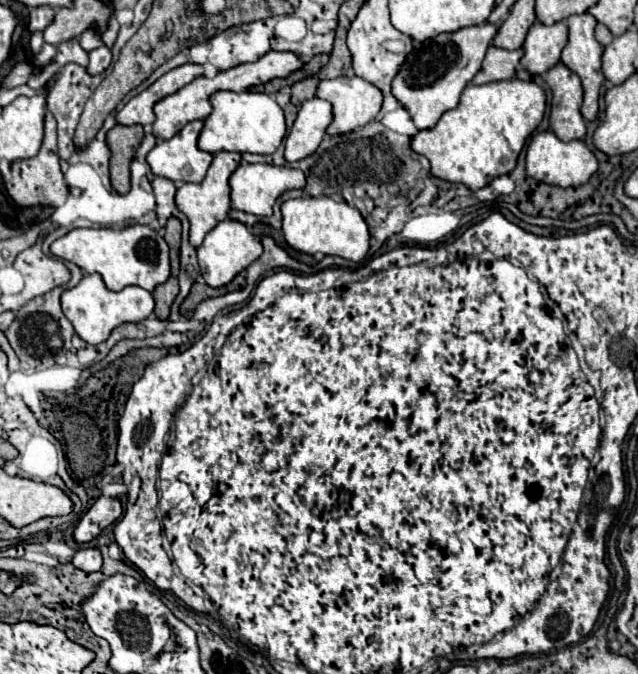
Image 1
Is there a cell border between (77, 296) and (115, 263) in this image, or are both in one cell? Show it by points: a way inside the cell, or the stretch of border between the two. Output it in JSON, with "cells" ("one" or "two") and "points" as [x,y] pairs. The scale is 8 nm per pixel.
{"cells":"two","points":[[84,274],[97,273],[102,277],[104,285],[110,291],[118,292],[124,289],[124,287],[133,285],[152,292]]}

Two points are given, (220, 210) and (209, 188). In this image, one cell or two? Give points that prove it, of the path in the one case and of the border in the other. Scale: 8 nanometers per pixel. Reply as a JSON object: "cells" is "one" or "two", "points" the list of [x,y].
{"cells":"one","points":[[217,199]]}

